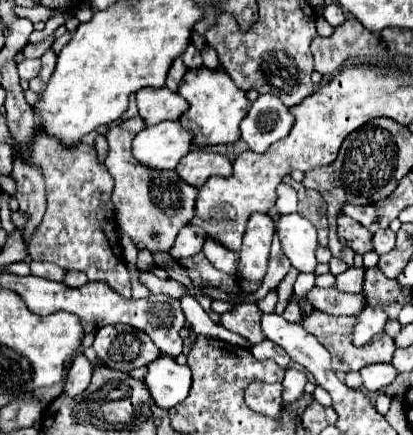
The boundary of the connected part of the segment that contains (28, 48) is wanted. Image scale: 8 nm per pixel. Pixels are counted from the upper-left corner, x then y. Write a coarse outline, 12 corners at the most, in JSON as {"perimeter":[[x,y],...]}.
{"perimeter":[[54,38],[40,44],[26,44],[20,52],[24,58],[40,58],[52,46]]}

